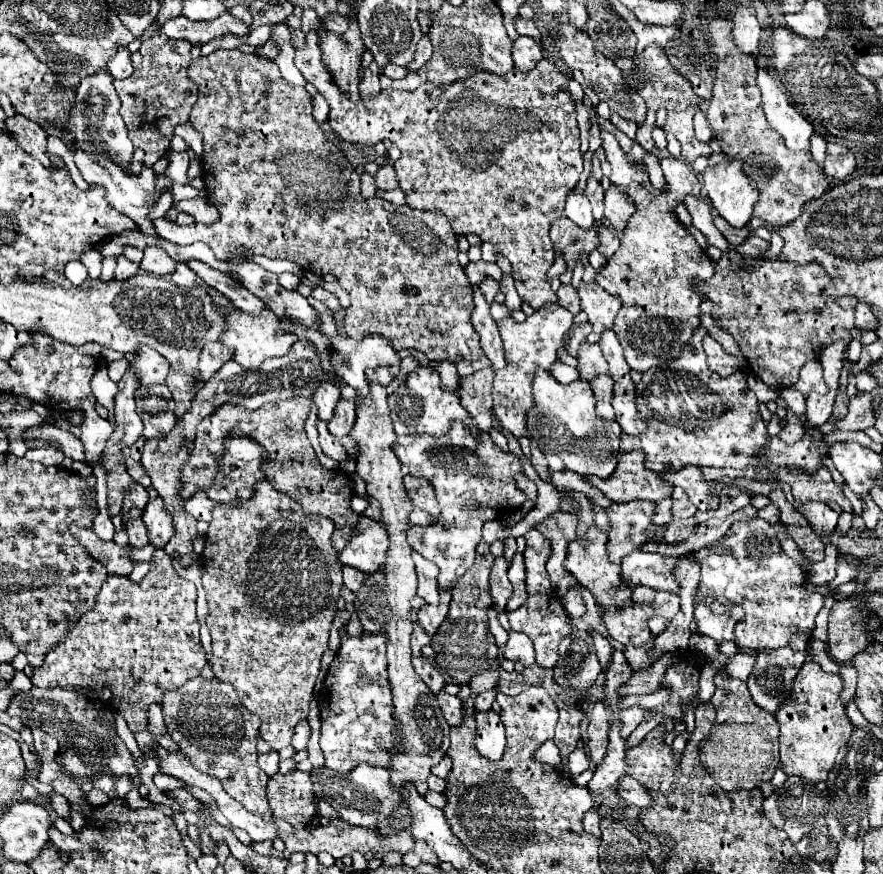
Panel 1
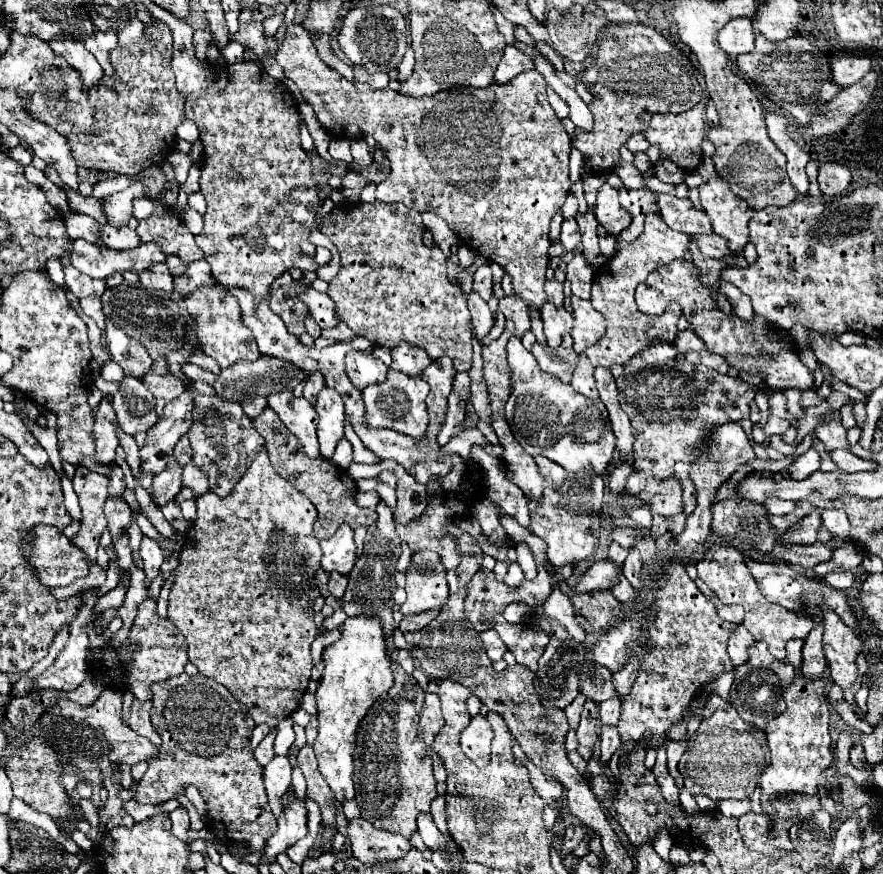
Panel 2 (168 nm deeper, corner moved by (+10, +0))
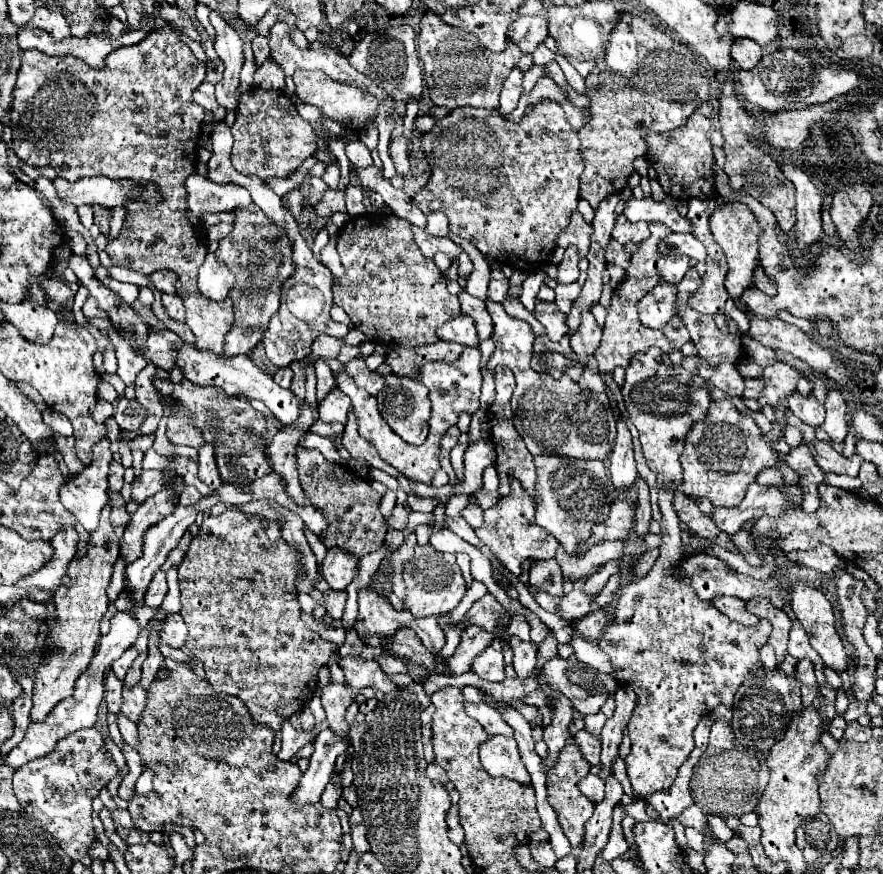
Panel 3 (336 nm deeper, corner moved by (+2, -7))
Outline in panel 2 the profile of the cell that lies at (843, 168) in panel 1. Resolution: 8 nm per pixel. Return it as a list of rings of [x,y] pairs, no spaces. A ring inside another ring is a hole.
[[[825,163],[819,169],[819,185],[823,195],[839,197],[851,185],[851,171],[841,163]]]

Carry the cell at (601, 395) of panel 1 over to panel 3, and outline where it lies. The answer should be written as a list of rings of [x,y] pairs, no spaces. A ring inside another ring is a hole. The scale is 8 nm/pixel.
[[[591,358],[585,366],[585,372],[583,376],[579,378],[579,386],[585,388],[585,390],[591,390],[591,392],[605,392],[605,384],[603,384],[603,378],[599,376],[599,370],[597,370],[597,360]]]

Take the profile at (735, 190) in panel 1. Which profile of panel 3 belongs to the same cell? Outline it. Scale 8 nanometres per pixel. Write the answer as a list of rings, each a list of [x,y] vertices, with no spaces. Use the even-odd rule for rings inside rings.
[[[727,202],[717,206],[717,210],[711,214],[709,220],[711,232],[717,240],[717,244],[723,248],[727,262],[729,262],[729,272],[725,278],[725,288],[733,298],[739,298],[745,288],[753,284],[753,270],[759,264],[759,254],[757,254],[757,244],[759,244],[759,222],[755,214],[741,202]]]

